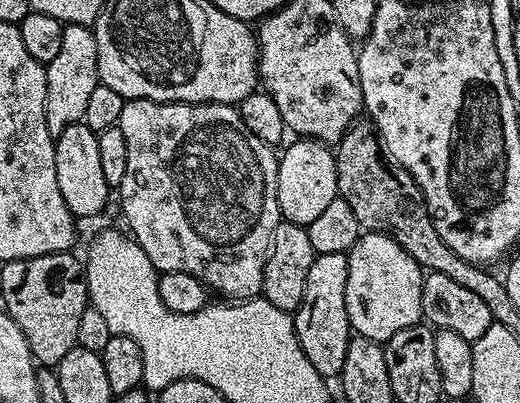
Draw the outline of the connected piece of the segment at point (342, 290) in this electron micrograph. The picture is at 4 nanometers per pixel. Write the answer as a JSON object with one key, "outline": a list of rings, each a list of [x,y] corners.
{"outline":[[[319,253],[307,271],[307,287],[303,291],[303,303],[292,314],[293,326],[303,347],[303,355],[311,359],[311,367],[326,379],[336,378],[343,371],[343,359],[347,359],[347,347],[351,330],[347,319],[347,263],[344,253]]]}

